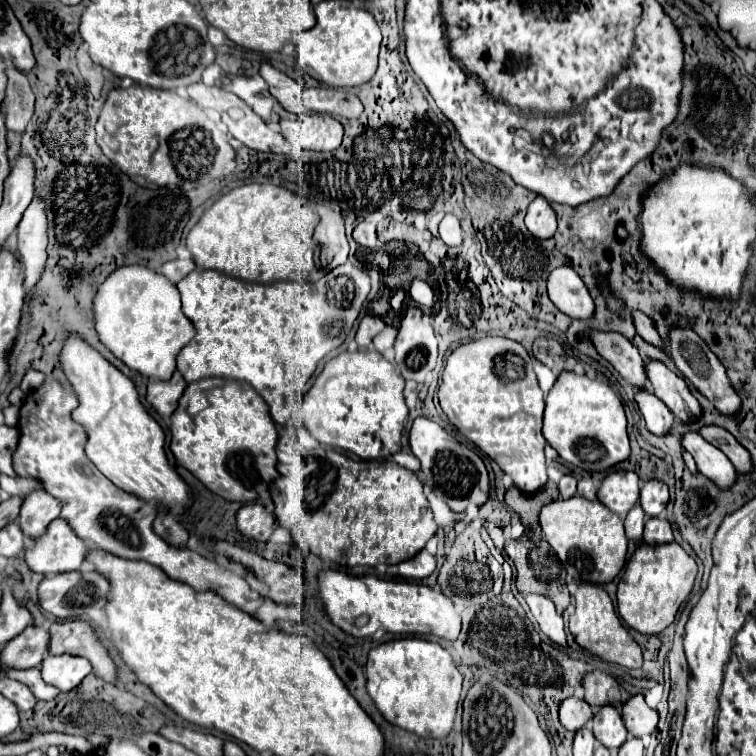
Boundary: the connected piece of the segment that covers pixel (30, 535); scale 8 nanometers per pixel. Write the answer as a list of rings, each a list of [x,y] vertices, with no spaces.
[[[36,490],[24,498],[18,526],[26,534],[26,538],[34,542],[36,538],[46,534],[50,522],[56,520],[58,514],[60,514],[60,500],[52,498],[44,490]]]

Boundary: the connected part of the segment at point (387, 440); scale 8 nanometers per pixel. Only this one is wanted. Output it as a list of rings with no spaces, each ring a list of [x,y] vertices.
[[[342,352],[326,362],[300,404],[302,422],[320,442],[356,454],[362,460],[390,458],[400,452],[400,436],[408,408],[404,404],[404,378],[394,364],[372,352]]]

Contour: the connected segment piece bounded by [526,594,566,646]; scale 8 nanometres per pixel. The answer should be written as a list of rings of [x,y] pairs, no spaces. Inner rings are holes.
[[[528,594],[526,596],[526,604],[532,612],[532,616],[536,618],[536,622],[540,624],[540,630],[556,644],[566,646],[566,634],[564,634],[564,624],[562,624],[562,616],[556,612],[554,604],[540,594]]]

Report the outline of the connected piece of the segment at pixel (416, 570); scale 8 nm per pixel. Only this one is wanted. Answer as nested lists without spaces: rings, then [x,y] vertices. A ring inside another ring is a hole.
[[[420,550],[414,558],[398,564],[398,574],[402,578],[424,580],[434,572],[434,568],[436,568],[436,558],[428,550]]]

